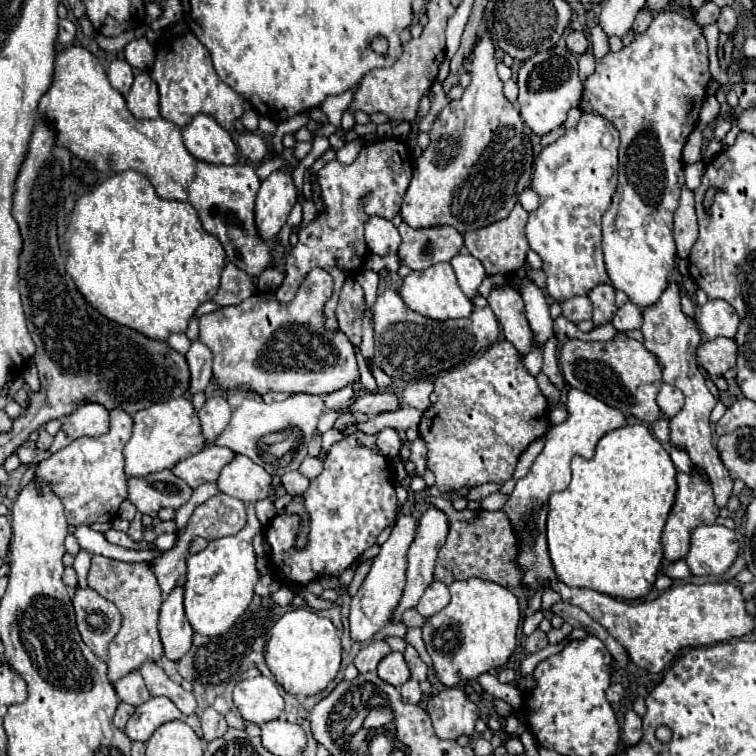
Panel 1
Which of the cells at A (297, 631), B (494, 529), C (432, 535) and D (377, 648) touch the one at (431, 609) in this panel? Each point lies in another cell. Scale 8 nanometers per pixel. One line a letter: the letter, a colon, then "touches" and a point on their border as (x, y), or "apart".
A: apart
B: touches (441, 580)
C: touches (423, 592)
D: apart

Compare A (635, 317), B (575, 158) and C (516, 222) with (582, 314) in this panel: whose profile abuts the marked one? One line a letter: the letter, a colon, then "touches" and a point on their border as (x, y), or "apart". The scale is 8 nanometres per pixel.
A: apart
B: touches (574, 296)
C: apart

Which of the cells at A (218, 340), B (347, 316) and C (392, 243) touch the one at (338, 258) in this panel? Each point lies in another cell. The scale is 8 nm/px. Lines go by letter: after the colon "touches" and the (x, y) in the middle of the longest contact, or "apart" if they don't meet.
A: touches (325, 301)
B: touches (338, 300)
C: touches (364, 228)

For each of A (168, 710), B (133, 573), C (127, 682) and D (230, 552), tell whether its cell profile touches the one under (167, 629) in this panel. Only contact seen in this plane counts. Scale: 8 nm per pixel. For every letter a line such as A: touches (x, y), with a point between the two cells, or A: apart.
A: apart
B: touches (158, 628)
C: apart
D: touches (184, 609)

